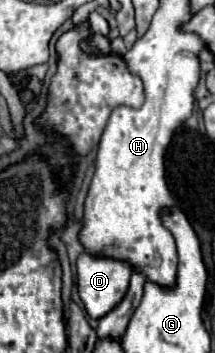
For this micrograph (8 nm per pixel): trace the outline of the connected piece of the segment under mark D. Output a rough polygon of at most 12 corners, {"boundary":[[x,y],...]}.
{"boundary":[[83,252],[77,288],[101,318],[129,286],[127,260]]}

